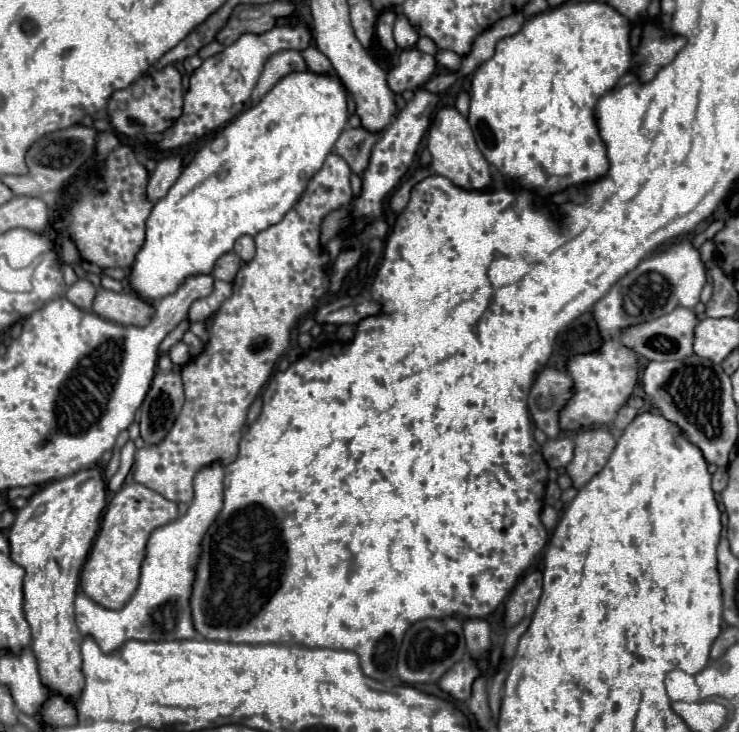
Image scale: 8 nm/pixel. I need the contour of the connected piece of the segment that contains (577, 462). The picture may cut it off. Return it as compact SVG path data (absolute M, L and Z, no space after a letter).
M587 429L575 435L573 461L565 467L575 489L581 489L601 471L615 447L615 437L607 429Z

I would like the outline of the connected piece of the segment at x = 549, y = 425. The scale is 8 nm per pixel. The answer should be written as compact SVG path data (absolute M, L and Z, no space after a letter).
M543 369L529 393L529 413L535 425L549 437L559 437L559 411L571 397L573 381L557 369Z

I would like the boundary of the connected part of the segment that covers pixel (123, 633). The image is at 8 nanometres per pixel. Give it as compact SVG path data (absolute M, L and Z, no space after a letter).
M213 461L195 475L195 497L183 517L157 527L147 539L147 551L143 559L139 587L133 597L121 609L107 609L95 603L91 597L79 593L75 599L75 619L83 637L93 637L103 653L117 651L123 643L135 641L165 641L165 639L193 639L197 631L193 627L189 611L189 595L195 579L197 559L201 557L201 539L211 527L213 519L223 507L223 465Z

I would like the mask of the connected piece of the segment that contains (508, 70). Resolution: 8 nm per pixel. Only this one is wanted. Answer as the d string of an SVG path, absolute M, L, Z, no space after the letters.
M569 1L563 3L559 7L551 7L543 13L533 15L531 19L525 21L523 29L511 37L503 37L501 41L497 41L495 45L495 55L481 63L475 71L475 77L471 81L471 109L469 109L469 125L473 129L477 147L481 149L481 153L485 155L485 159L499 171L499 175L503 177L503 181L507 181L513 187L525 187L535 191L539 197L549 199L553 193L563 191L571 185L581 185L581 183L589 183L599 179L601 175L605 175L607 171L607 155L605 155L605 145L599 137L597 125L595 125L595 103L599 101L601 95L605 95L607 91L611 91L615 87L615 83L623 77L623 73L629 71L631 67L631 59L633 59L633 51L631 51L631 43L629 43L629 33L631 33L631 21L625 19L619 11L615 11L611 5L601 3L601 1Z

